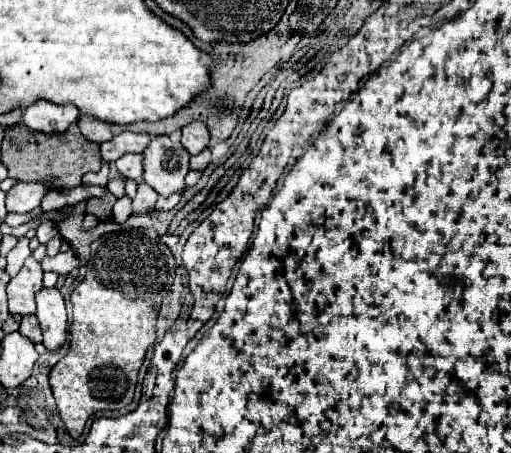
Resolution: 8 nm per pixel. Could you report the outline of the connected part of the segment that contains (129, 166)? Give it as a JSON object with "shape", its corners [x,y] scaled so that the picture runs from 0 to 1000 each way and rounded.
{"shape":[[[245,338],[241,347],[233,347],[225,355],[233,382],[245,391],[245,395],[264,395],[264,400],[276,400],[280,391],[280,342],[268,342],[268,338]]]}

